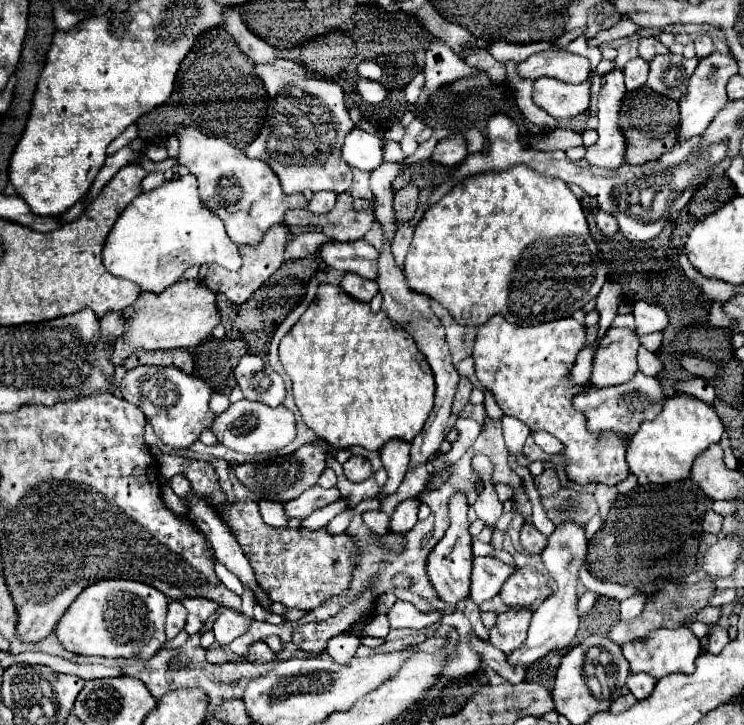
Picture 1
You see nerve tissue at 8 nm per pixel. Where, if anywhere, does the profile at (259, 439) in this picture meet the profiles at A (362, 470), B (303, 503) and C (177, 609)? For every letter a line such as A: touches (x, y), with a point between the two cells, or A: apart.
A: apart
B: apart
C: apart

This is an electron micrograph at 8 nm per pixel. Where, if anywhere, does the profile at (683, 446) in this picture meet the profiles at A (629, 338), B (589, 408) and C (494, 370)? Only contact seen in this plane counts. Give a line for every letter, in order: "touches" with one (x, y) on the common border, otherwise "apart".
A: apart
B: touches (650, 420)
C: touches (625, 456)

